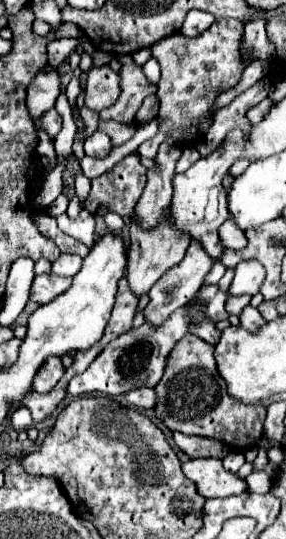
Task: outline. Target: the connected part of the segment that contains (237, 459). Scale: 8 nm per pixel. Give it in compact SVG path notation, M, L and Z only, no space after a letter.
M231 451L231 453L223 459L223 467L225 467L227 471L231 471L231 473L237 473L243 463L245 463L245 457L243 457L241 451Z

